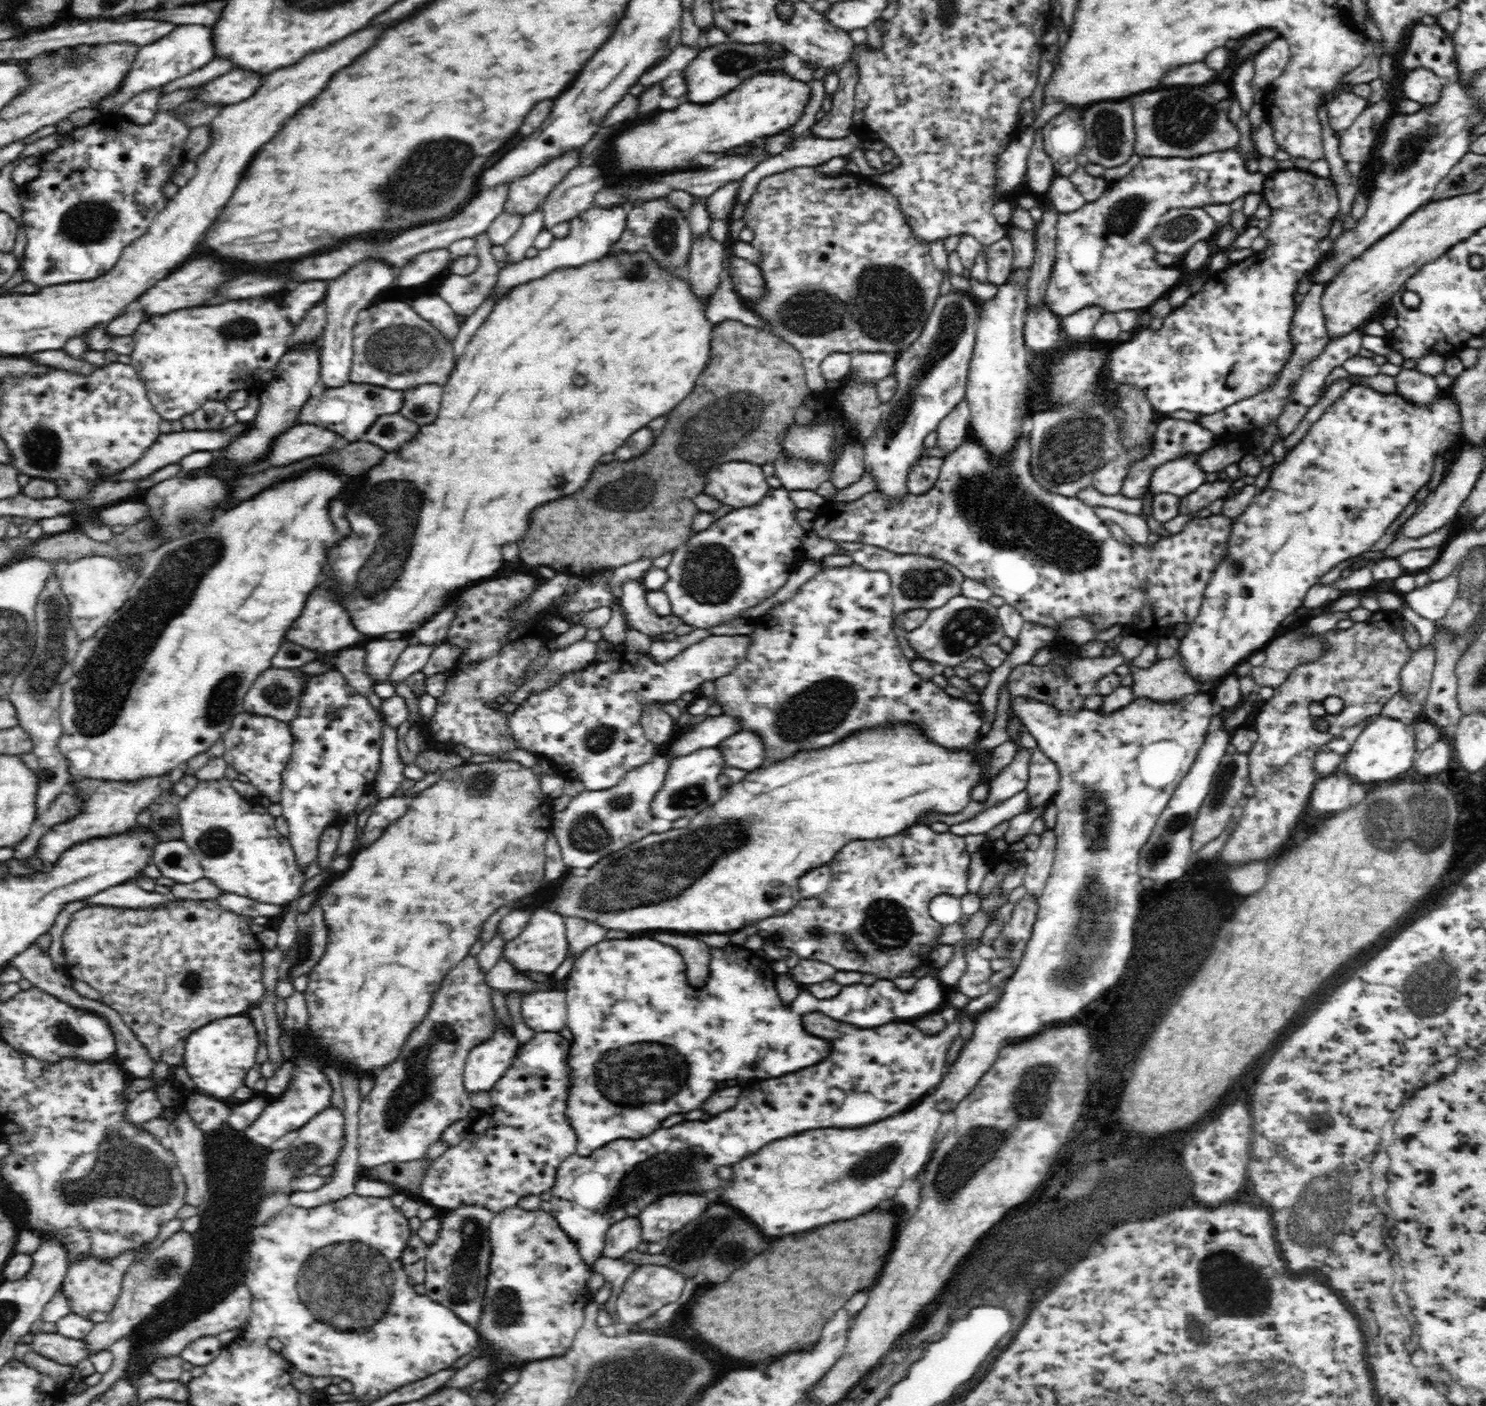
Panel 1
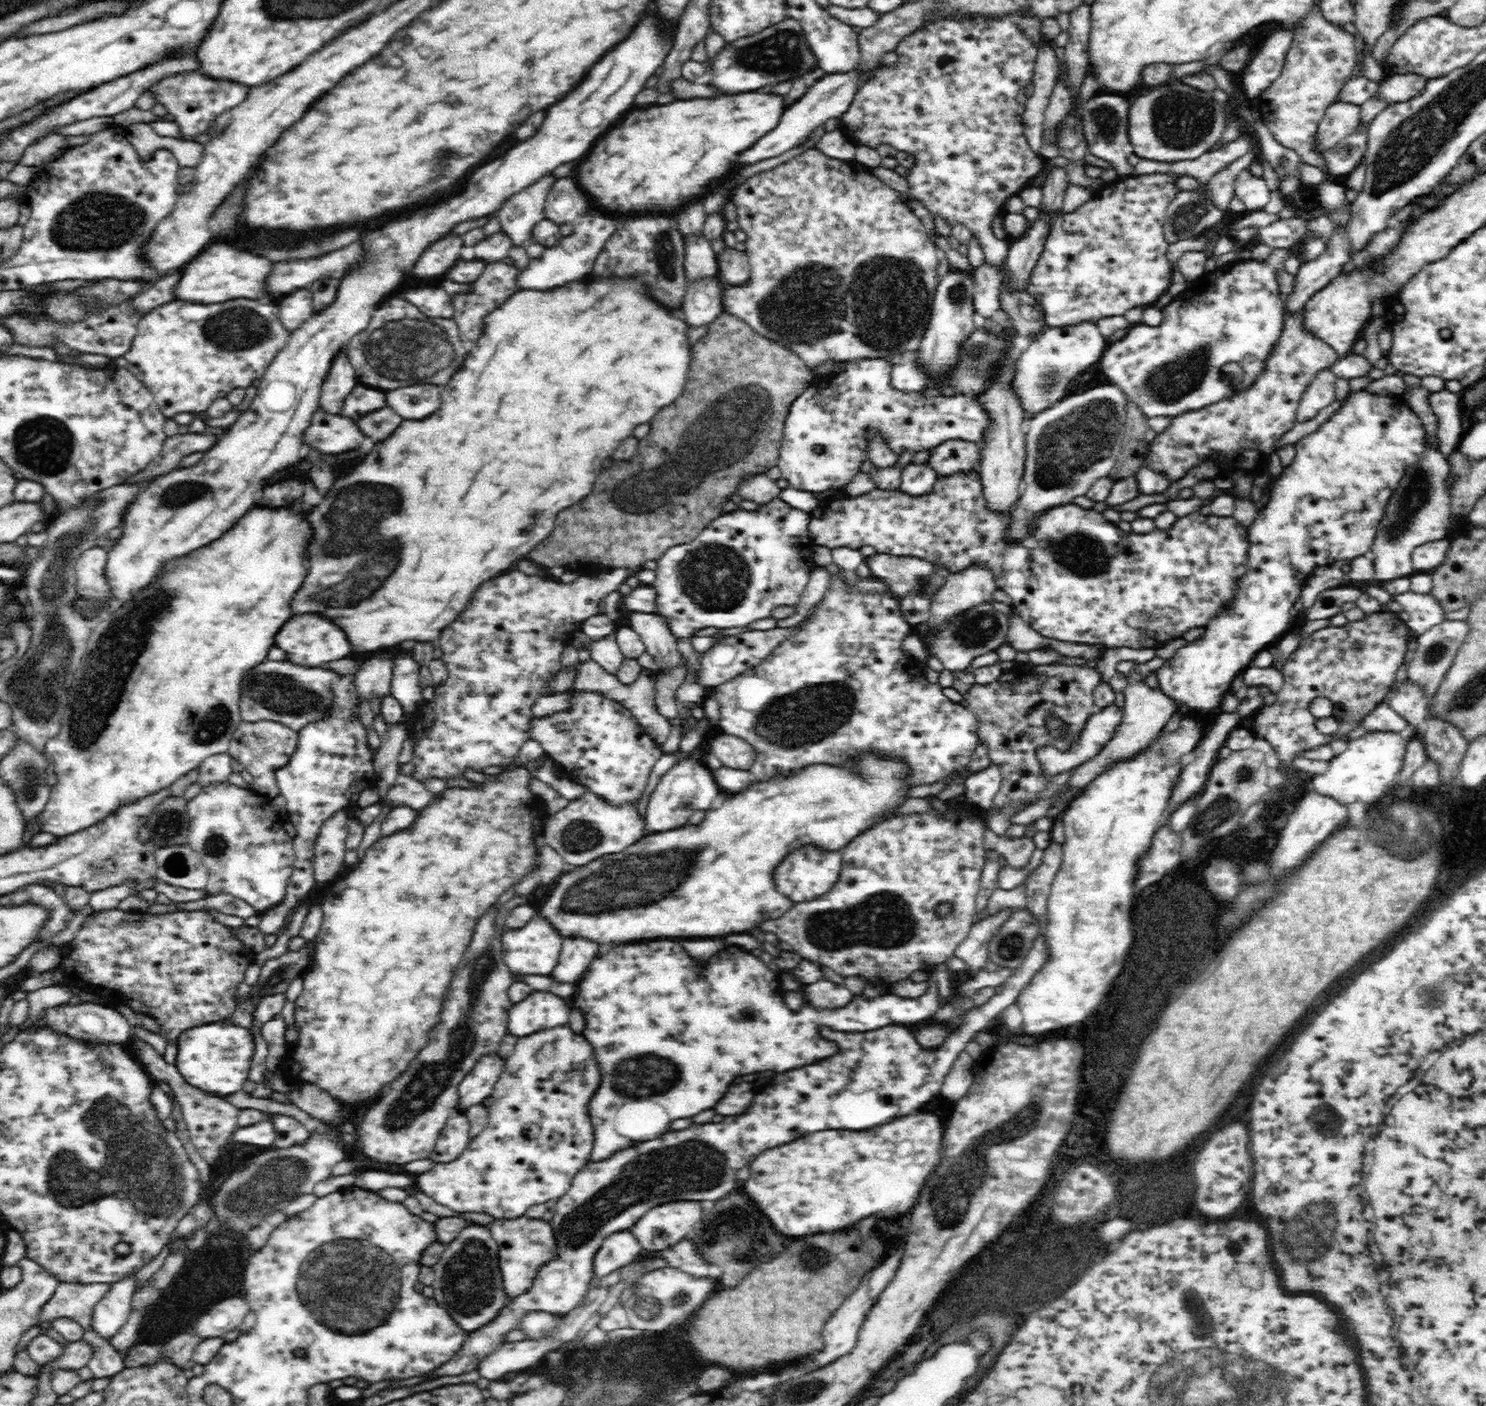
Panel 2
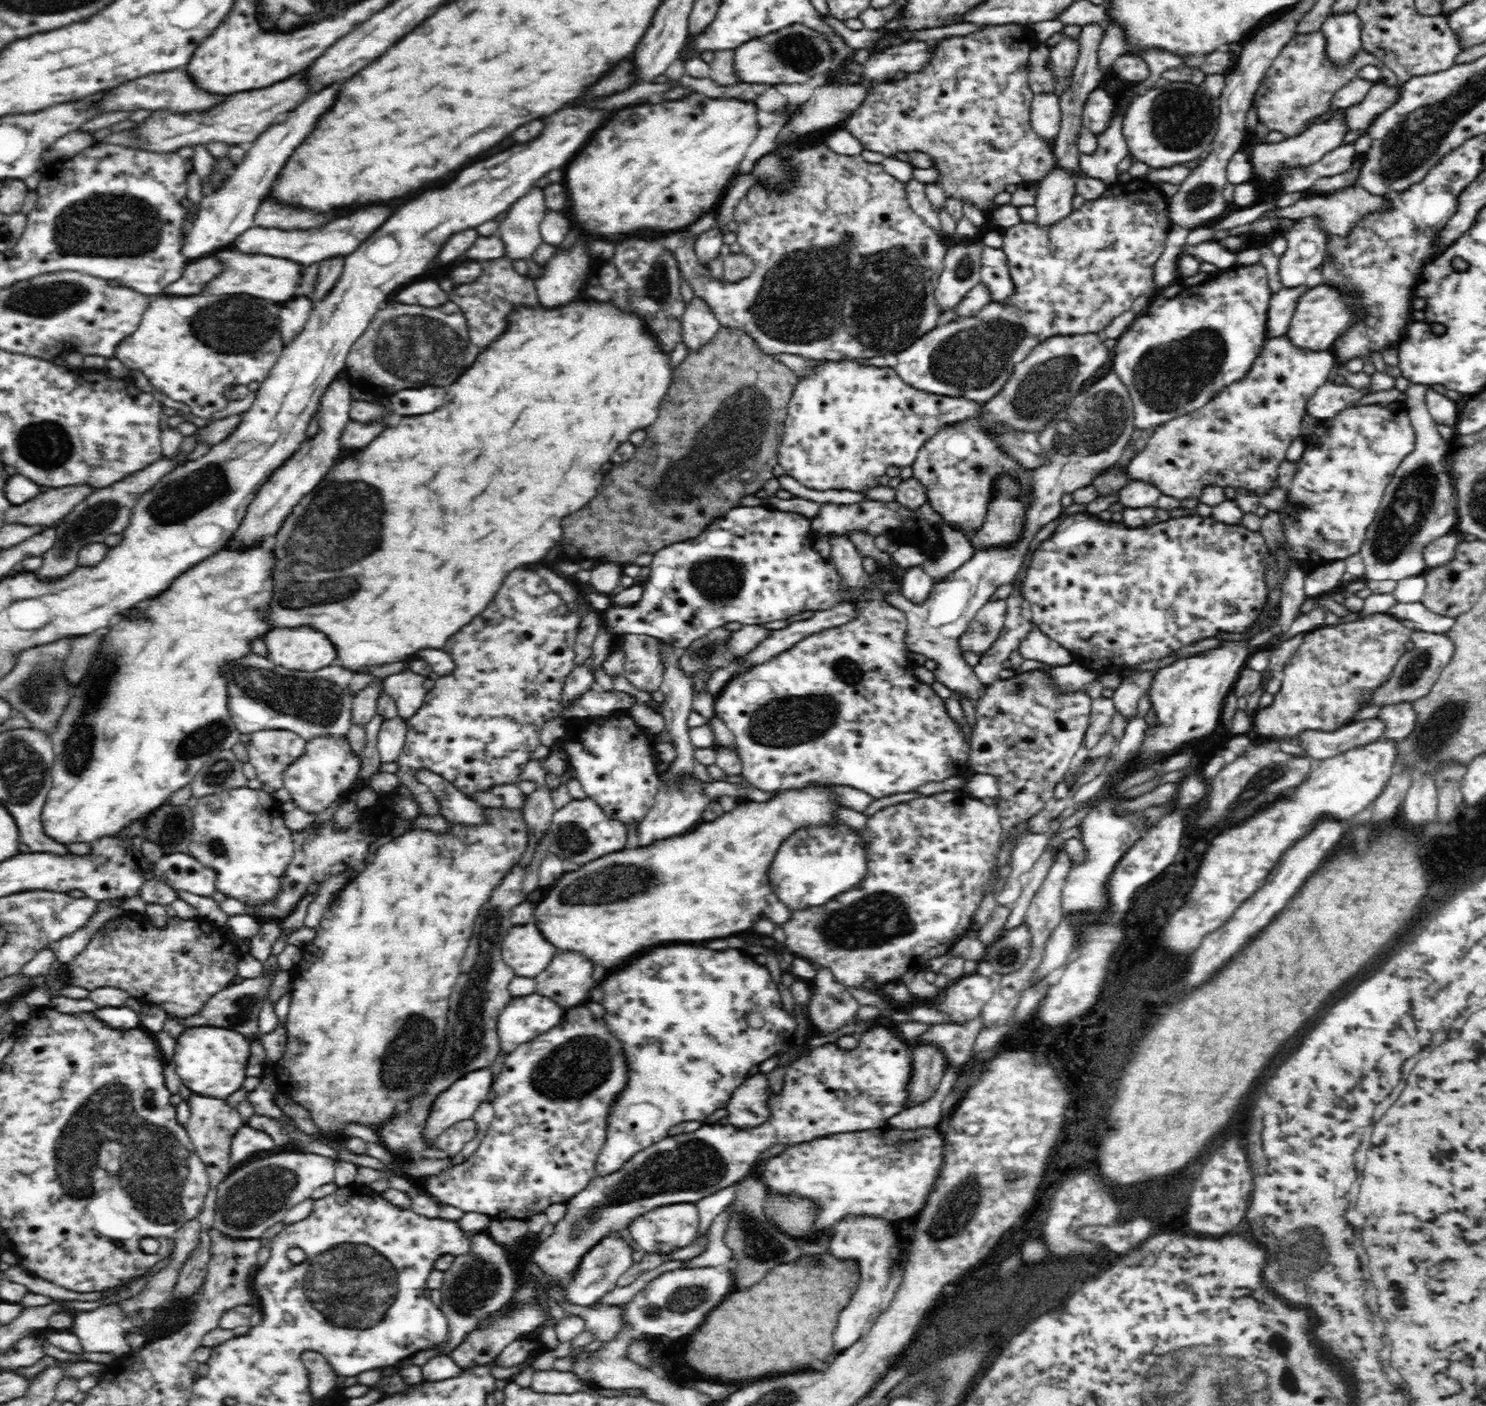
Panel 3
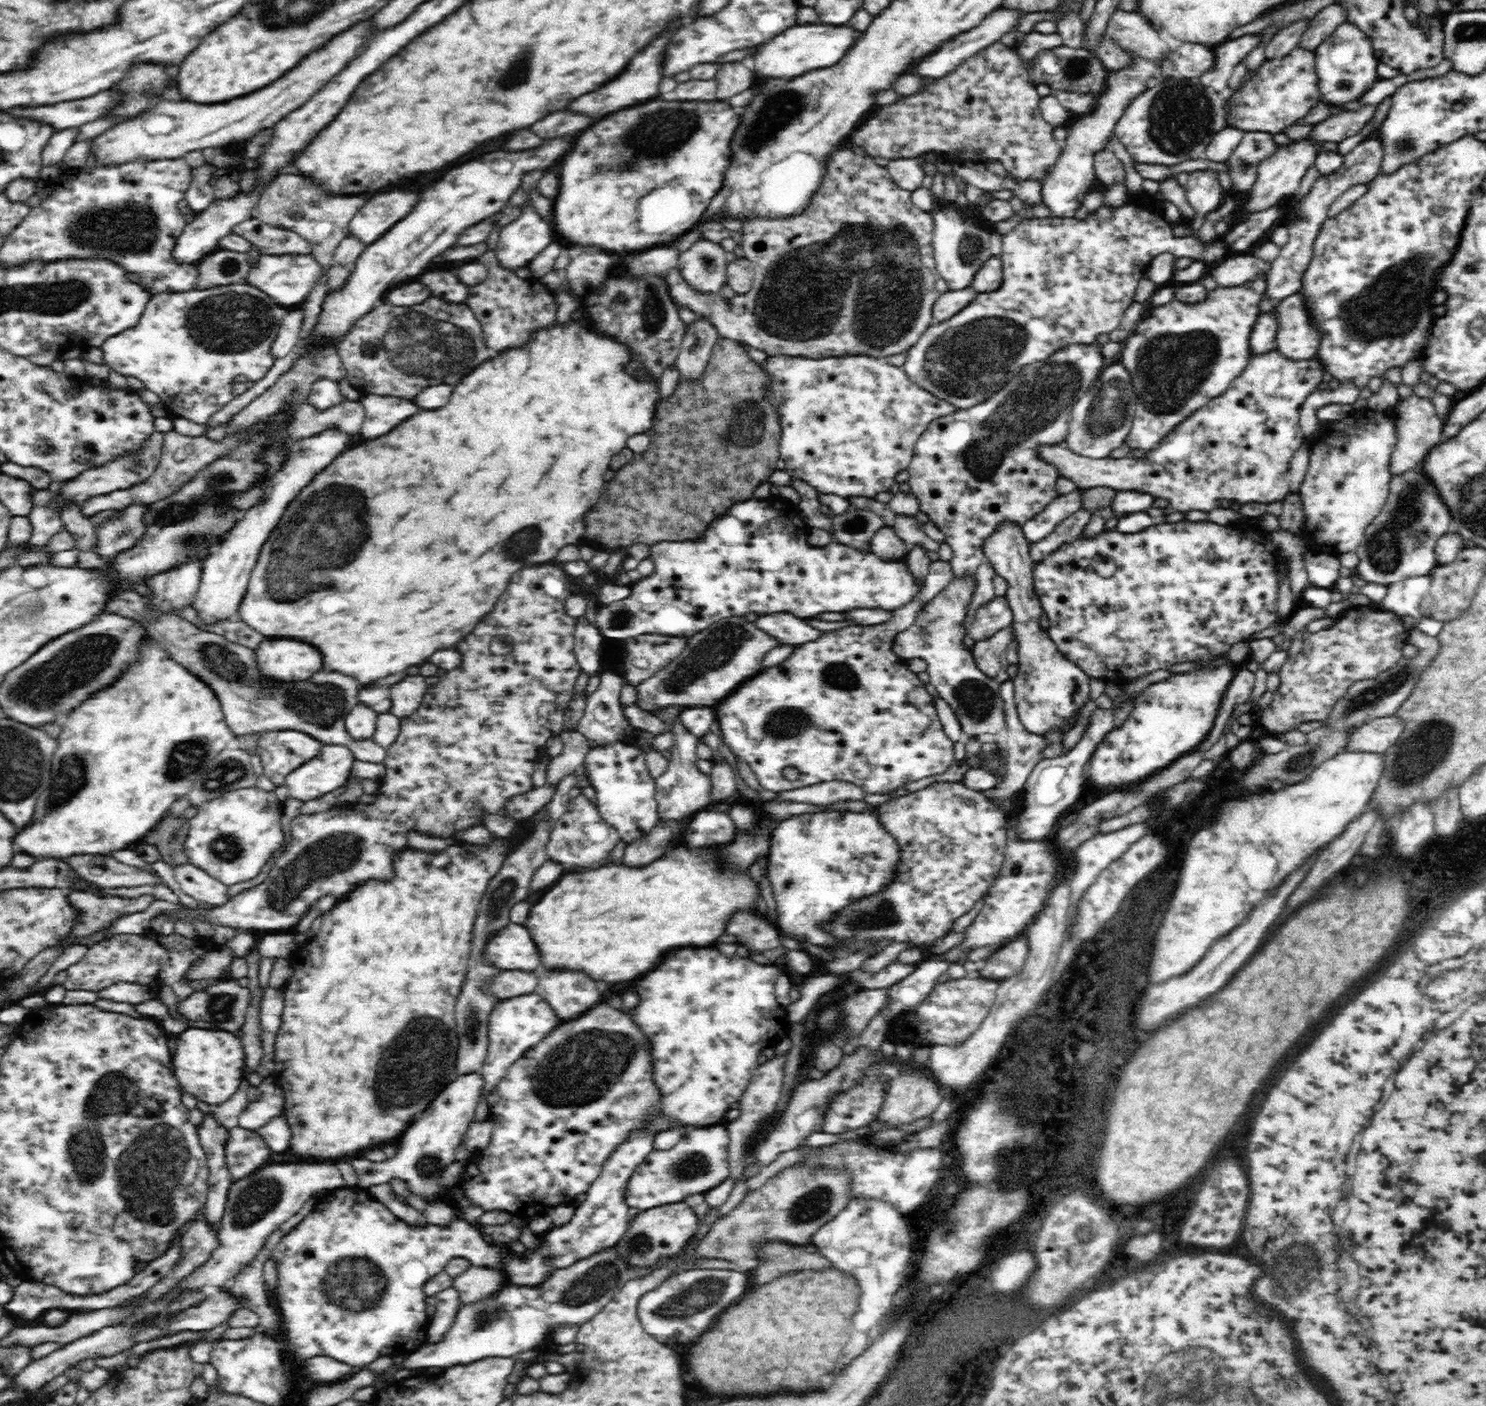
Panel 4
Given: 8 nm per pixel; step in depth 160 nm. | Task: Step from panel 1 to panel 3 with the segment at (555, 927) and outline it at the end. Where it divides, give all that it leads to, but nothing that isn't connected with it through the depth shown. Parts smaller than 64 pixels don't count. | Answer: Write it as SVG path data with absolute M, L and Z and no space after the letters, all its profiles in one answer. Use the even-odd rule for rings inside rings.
M534 924L526 926L514 926L510 934L506 934L502 942L502 956L504 962L514 968L515 976L536 978L550 960L556 956L554 946L538 934L538 928Z

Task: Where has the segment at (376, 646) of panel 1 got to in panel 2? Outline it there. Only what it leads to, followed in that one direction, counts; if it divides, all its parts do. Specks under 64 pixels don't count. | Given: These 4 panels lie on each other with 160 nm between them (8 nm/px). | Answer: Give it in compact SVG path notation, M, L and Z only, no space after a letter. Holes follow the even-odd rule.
M390 652L370 654L360 664L360 670L354 676L354 682L361 700L387 697L390 695L393 675L394 656Z

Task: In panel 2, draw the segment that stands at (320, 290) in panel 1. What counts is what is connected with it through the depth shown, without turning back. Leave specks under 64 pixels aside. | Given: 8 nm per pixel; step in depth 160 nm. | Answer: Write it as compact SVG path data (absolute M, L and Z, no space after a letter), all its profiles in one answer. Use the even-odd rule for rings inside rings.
M309 288L290 293L286 298L279 298L279 314L282 325L288 331L300 329L315 311L313 310L313 297Z

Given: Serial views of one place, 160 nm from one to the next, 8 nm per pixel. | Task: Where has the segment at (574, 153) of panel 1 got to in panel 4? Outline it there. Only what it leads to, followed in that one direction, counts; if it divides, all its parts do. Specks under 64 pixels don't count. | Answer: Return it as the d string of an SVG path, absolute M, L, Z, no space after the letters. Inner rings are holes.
M524 203L522 208L526 212L518 220L501 228L495 250L498 264L510 272L528 266L534 257L537 257L550 243L556 240L550 223L546 222L529 204Z

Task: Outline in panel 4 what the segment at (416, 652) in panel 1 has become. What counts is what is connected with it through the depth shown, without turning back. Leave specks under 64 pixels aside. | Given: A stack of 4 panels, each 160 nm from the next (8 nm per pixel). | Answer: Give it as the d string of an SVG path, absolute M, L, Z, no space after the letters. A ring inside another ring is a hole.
M410 676L398 684L389 686L391 692L390 714L401 720L414 714L422 704L428 685L424 676Z

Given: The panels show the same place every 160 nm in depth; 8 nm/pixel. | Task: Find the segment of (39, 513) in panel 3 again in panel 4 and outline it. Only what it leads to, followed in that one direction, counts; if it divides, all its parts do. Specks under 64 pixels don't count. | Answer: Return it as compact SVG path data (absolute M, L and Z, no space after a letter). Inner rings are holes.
M154 431L135 449L114 457L100 466L84 470L84 472L81 472L77 477L65 481L60 491L56 493L56 505L58 505L58 510L61 509L61 500L64 497L82 504L91 496L106 494L113 490L125 489L150 479L152 474L156 472L156 468L158 468L159 465L158 462L161 460L163 454L162 446L164 446L165 437L166 433Z

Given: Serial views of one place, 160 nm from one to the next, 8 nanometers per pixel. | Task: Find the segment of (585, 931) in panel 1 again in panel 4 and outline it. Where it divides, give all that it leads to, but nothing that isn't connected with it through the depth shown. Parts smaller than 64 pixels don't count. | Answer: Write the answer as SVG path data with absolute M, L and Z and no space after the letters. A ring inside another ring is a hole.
M536 970L536 976L536 992L564 1022L580 1018L580 1012L588 1012L602 1002L596 984L578 972L546 974L546 970Z

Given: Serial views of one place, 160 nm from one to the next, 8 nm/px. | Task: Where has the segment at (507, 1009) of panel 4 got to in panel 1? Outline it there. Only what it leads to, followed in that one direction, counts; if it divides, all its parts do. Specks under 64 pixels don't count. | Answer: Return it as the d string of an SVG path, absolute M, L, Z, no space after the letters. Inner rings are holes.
M554 989L528 993L521 1000L521 1013L536 1033L559 1032L566 1026L566 996Z

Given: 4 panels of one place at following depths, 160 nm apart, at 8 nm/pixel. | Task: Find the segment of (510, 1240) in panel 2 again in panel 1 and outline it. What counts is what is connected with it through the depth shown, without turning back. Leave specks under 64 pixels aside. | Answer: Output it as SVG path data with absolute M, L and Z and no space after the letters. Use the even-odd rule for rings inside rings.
M516 1206L495 1213L489 1226L492 1245L489 1274L485 1281L485 1311L481 1324L475 1328L484 1342L484 1356L500 1358L514 1356L518 1360L542 1360L550 1356L560 1357L571 1348L574 1337L585 1322L585 1306L592 1300L589 1280L592 1270L583 1262L582 1256L571 1238L559 1228L551 1212L522 1210Z

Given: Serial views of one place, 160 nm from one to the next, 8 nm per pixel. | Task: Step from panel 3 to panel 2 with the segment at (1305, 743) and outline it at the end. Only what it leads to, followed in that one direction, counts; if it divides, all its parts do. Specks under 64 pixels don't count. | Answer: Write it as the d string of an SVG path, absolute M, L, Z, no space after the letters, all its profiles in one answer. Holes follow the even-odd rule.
M1380 703L1368 716L1365 716L1359 724L1359 732L1372 732L1374 730L1393 730L1399 732L1409 740L1416 734L1415 729L1399 712L1389 706L1389 703Z

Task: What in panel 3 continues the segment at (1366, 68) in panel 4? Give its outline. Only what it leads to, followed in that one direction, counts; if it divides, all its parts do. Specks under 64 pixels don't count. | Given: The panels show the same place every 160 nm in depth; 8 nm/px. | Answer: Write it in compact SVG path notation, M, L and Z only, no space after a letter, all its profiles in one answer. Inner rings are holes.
M1330 12L1322 22L1327 58L1337 68L1343 68L1363 48L1361 30L1362 21L1356 12Z

